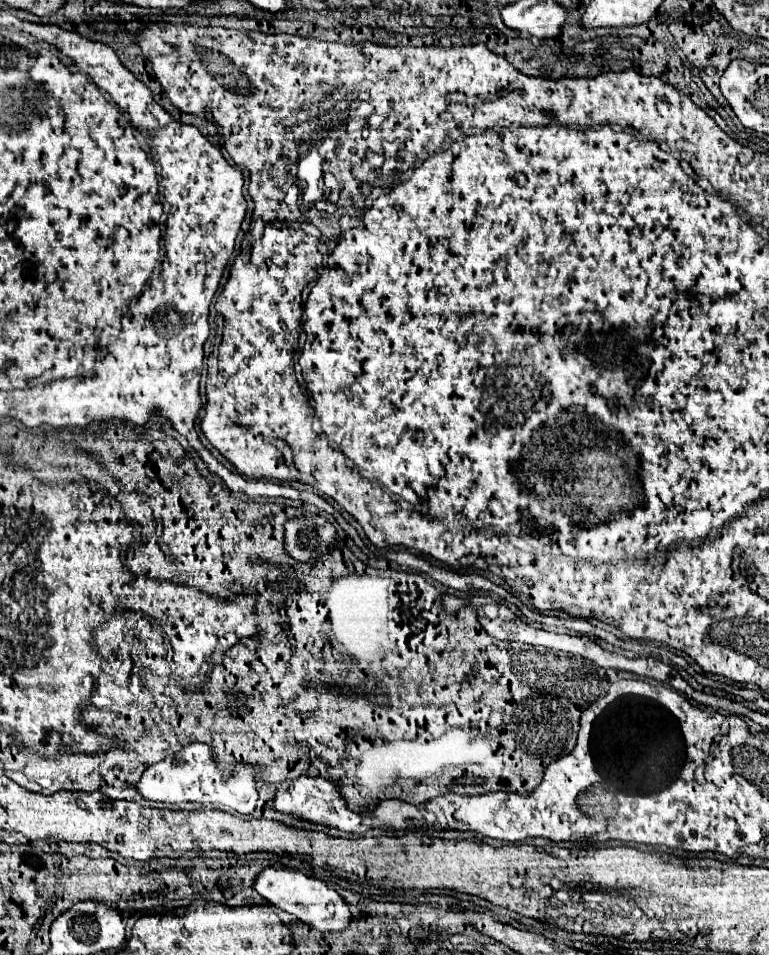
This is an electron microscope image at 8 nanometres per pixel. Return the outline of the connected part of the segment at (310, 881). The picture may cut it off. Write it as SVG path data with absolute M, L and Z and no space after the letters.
M268 868L268 870L260 872L260 878L254 882L254 890L258 894L262 894L262 898L266 898L272 906L298 916L304 924L308 924L320 932L340 932L340 930L348 928L348 924L354 920L348 904L334 888L330 888L326 882L322 882L314 876L306 876L298 870Z

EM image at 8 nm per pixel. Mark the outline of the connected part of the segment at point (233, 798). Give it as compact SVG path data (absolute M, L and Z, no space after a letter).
M188 744L180 752L168 754L164 760L148 766L142 774L142 778L134 784L138 794L144 800L154 802L200 802L200 804L214 804L214 806L226 806L234 812L243 815L251 815L256 808L259 798L258 786L260 782L254 780L254 774L258 772L258 766L252 764L234 764L234 772L224 772L210 754L208 744Z

